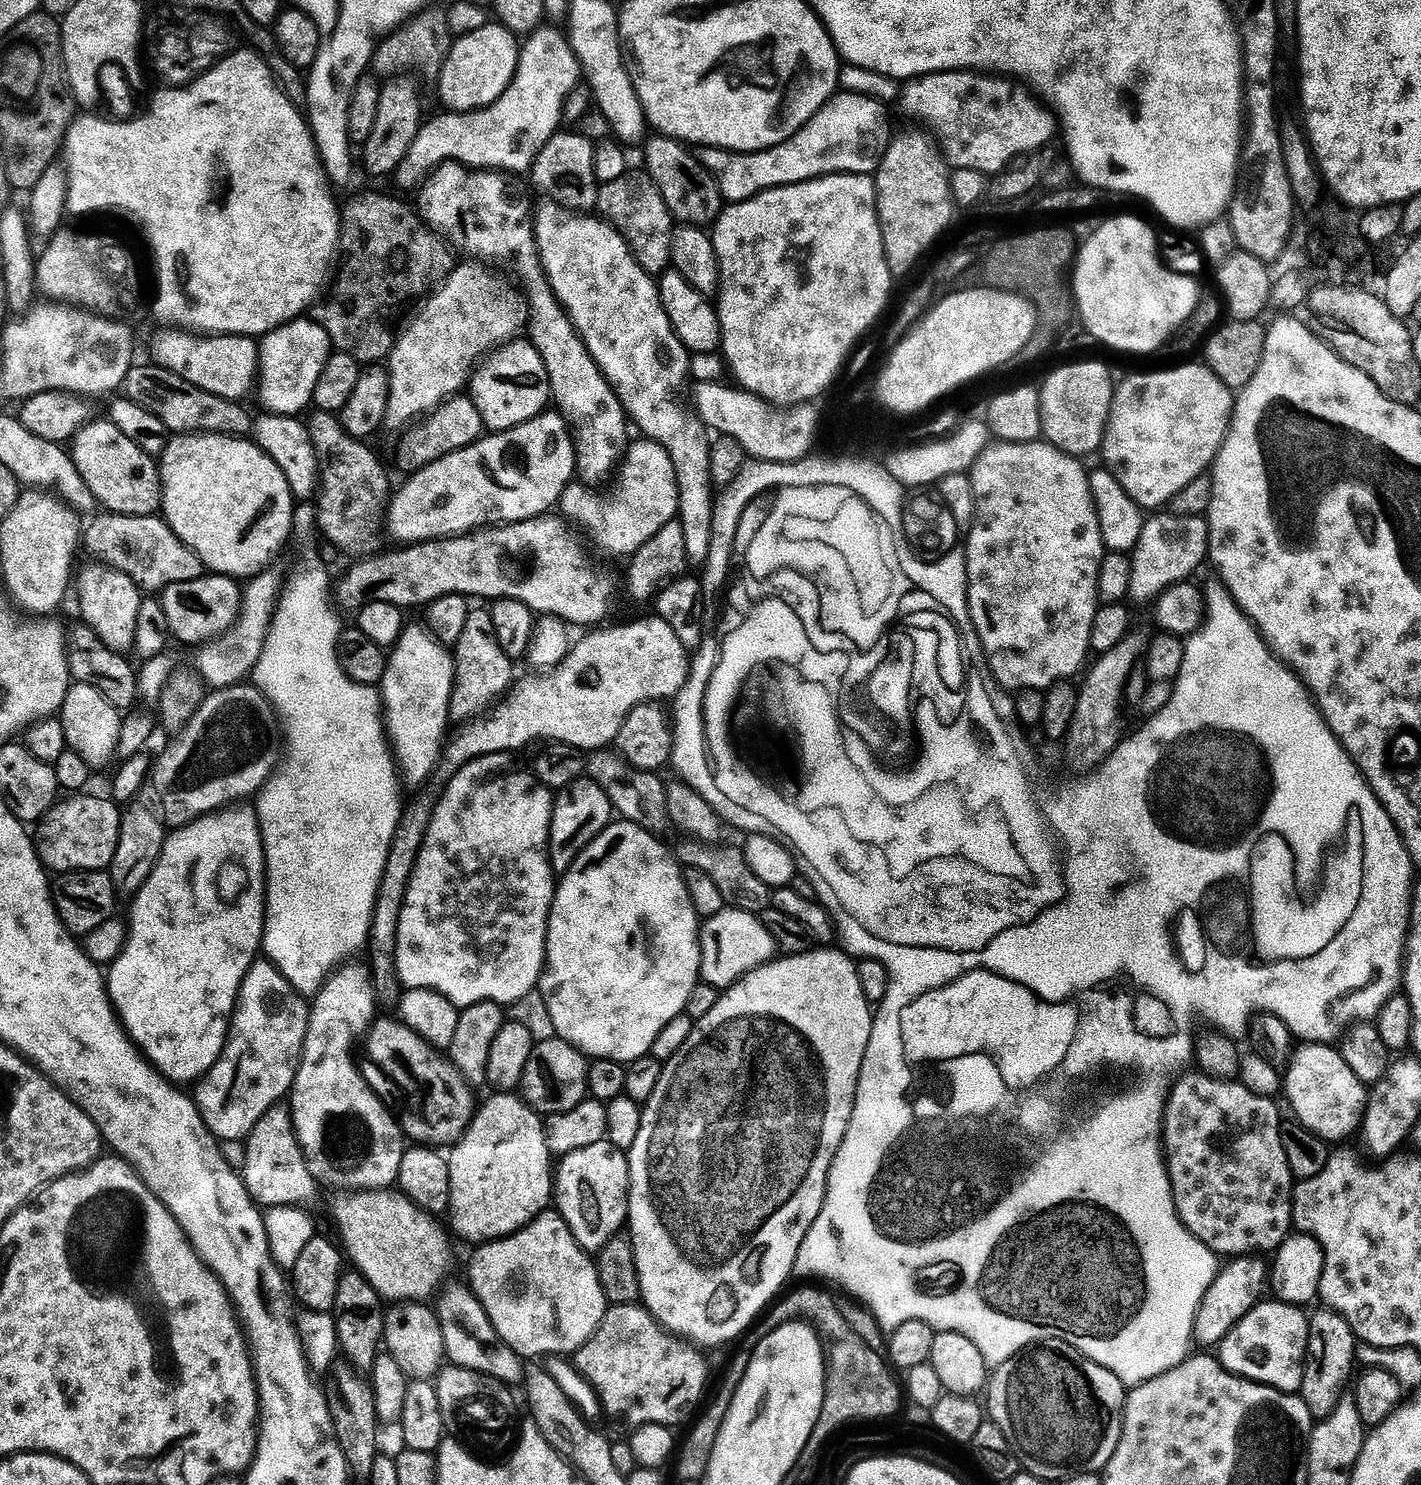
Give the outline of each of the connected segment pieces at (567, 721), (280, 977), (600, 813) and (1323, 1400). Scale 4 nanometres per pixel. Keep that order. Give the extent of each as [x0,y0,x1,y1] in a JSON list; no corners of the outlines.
[[444,614,690,776],[224,958,309,1071],[548,778,614,874],[1299,1306,1358,1417]]

